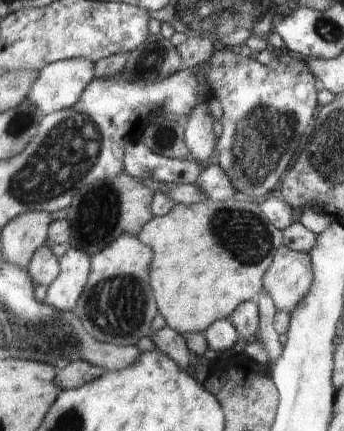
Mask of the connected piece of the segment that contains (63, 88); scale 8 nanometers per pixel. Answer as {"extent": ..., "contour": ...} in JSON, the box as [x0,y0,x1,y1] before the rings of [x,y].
{"extent":[26,59,94,117],"contour":[[[88,59],[56,61],[38,71],[36,82],[32,83],[26,101],[34,103],[36,109],[46,117],[52,113],[74,107],[83,96],[88,83],[94,79],[94,65]]]}

